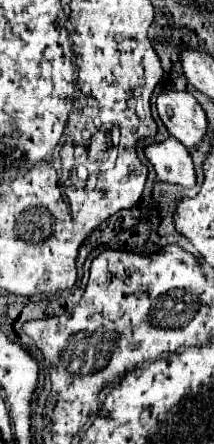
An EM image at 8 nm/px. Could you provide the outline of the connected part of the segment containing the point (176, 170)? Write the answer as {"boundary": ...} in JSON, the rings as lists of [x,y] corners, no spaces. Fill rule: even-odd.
{"boundary":[[[174,137],[152,143],[144,147],[146,159],[154,165],[156,175],[162,183],[172,183],[180,187],[194,187],[196,185],[196,171],[188,149]]]}

